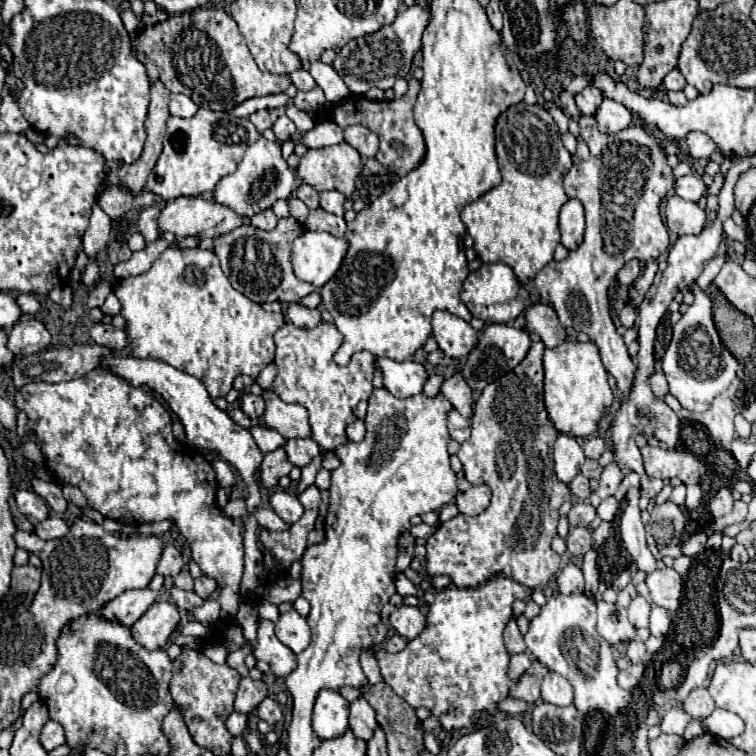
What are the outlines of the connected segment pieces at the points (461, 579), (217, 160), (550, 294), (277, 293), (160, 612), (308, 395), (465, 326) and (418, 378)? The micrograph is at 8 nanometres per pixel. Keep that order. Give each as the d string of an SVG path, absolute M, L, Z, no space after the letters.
M532 342L526 358L504 378L492 382L482 390L474 404L472 416L472 436L470 446L464 442L460 446L458 458L462 462L464 476L470 484L488 484L492 488L492 502L490 508L480 516L462 516L458 514L450 522L438 526L438 530L426 542L426 574L430 578L446 574L458 588L472 588L488 580L490 576L504 574L516 580L522 586L538 588L546 586L548 580L560 568L560 556L550 548L552 538L556 536L558 524L558 510L562 502L570 496L566 484L554 478L554 460L550 458L550 450L556 442L558 432L554 430L552 422L546 418L546 408L542 402L542 354L544 344Z
M200 108L194 118L168 120L168 132L164 138L164 150L150 172L144 190L162 196L166 202L178 196L200 196L214 190L218 180L236 170L236 154L244 154L246 146L256 142L260 134L248 118L236 118L226 112L212 112Z
M580 116L578 124L580 138L590 148L590 158L580 160L568 170L564 190L580 200L586 210L584 242L574 252L568 252L566 260L546 264L536 274L534 284L542 300L554 306L564 328L568 326L590 336L600 350L602 364L616 378L618 388L628 394L634 380L634 364L610 318L608 286L630 258L644 262L668 250L670 242L660 218L660 202L674 186L674 178L664 150L642 126L632 124L618 134L602 134L594 116Z
M292 216L280 218L276 228L270 232L258 230L250 224L242 224L232 232L218 236L214 240L214 252L234 290L238 290L240 294L244 294L246 298L258 304L274 302L274 300L292 304L292 302L300 302L304 296L316 290L312 284L296 278L290 264L290 246L302 232L304 232L302 224Z
M170 602L152 604L146 614L130 628L132 636L146 650L158 650L168 644L170 634L180 622L178 608Z
M286 322L276 334L276 380L272 390L284 402L296 402L308 410L312 440L318 442L322 450L334 450L346 442L346 426L356 420L354 408L360 400L368 400L374 386L374 362L370 352L358 352L350 358L346 366L338 366L332 356L338 350L338 328L328 322L320 322L316 328L298 328Z
M442 310L434 312L432 330L440 350L450 358L464 358L478 340L478 332L466 320Z
M378 358L378 366L382 370L386 390L396 398L410 398L420 394L422 384L428 378L426 368L412 360L394 362L388 358Z

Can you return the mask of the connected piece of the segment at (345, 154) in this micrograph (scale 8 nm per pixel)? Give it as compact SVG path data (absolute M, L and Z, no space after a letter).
M342 142L318 150L308 150L298 164L298 178L318 192L338 190L346 198L356 188L356 178L362 172L362 158L358 150Z

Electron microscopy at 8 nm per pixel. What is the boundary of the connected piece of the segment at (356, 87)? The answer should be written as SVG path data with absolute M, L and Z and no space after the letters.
M410 6L404 12L396 16L396 20L388 26L382 26L378 32L372 34L372 46L366 42L366 38L354 38L350 40L334 60L334 70L344 80L348 90L352 94L366 94L370 88L388 90L396 82L398 74L400 78L406 78L410 72L410 64L414 54L420 48L420 36L426 28L426 22L430 20L430 14L426 14L420 6Z

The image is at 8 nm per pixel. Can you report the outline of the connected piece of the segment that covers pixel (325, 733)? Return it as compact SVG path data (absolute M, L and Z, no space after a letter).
M322 690L314 704L312 726L322 740L344 734L348 730L348 700L336 690Z

